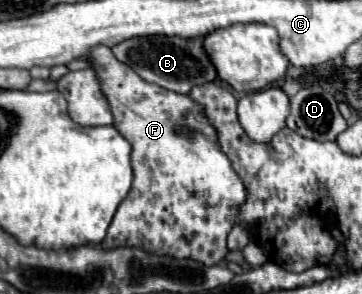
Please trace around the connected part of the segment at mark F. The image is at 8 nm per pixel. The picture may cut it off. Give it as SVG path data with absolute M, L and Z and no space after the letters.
M104 46L92 48L90 62L100 80L100 90L110 102L114 128L132 144L130 158L134 170L132 188L118 206L102 246L108 244L108 248L114 248L116 244L136 244L140 248L148 248L148 252L160 252L162 256L172 256L178 260L192 258L204 266L218 264L228 252L226 238L236 224L236 208L244 202L246 192L242 180L232 170L230 160L220 150L216 132L212 132L212 126L208 120L204 120L200 106L186 94L168 92L166 88L140 80L132 68L120 64Z

